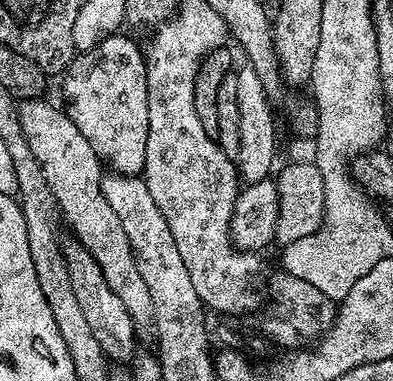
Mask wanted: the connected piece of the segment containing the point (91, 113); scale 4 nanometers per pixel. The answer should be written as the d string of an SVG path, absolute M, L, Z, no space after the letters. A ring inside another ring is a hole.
M124 32L112 34L102 44L89 50L79 51L72 63L62 75L64 81L64 102L62 109L70 120L74 120L74 128L90 140L90 148L99 156L101 163L109 171L118 174L143 175L146 164L146 132L150 128L150 108L148 107L148 89L146 88L145 51Z

